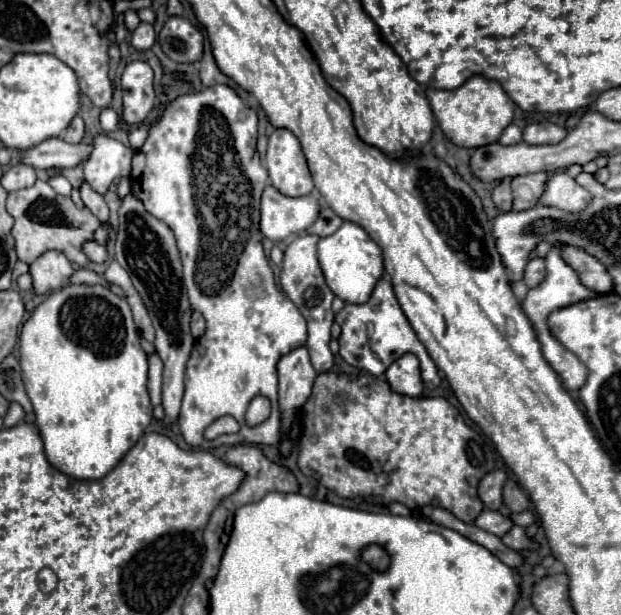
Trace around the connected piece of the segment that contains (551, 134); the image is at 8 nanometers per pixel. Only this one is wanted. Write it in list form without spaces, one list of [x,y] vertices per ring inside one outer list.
[[[529,123],[523,129],[523,141],[527,145],[555,145],[567,137],[567,129],[555,123]]]

